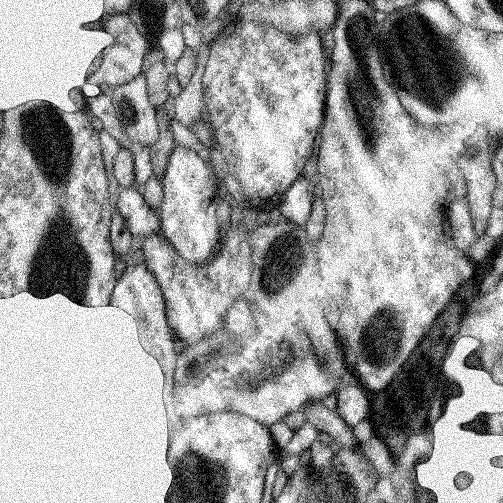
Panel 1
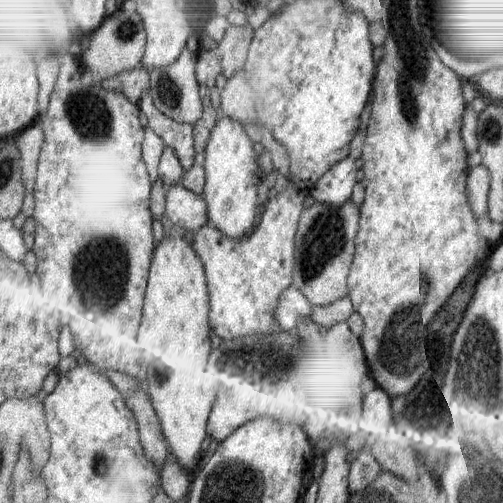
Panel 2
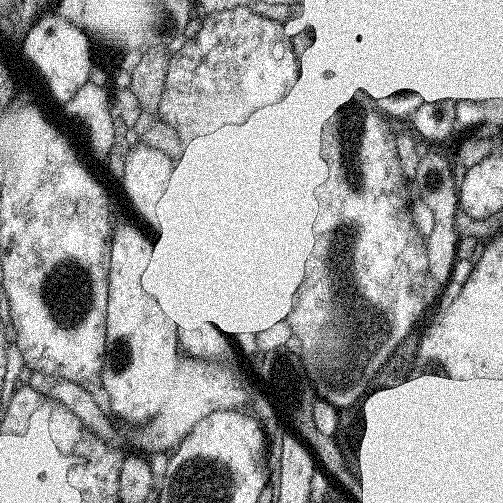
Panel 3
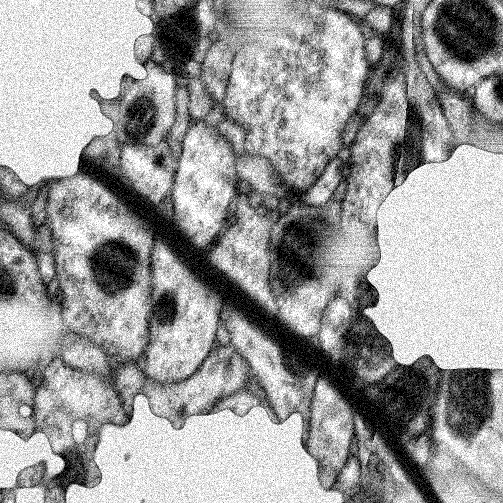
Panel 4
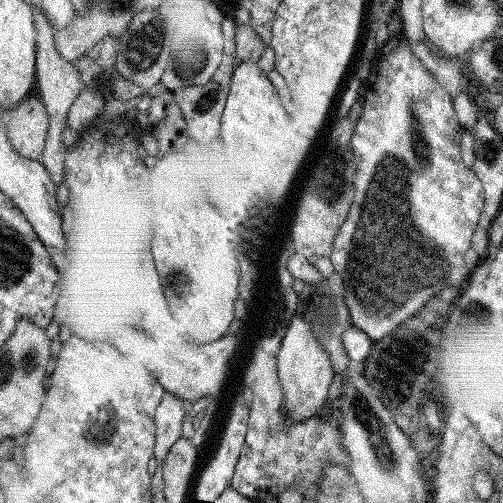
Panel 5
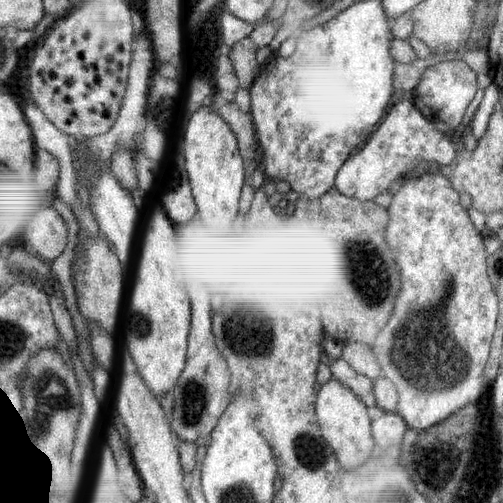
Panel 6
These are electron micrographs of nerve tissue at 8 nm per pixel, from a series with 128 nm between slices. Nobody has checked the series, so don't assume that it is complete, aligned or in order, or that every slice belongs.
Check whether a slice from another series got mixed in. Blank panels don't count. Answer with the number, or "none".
none

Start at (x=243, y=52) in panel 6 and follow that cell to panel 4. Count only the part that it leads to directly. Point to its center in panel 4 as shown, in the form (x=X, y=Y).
(x=215, y=66)

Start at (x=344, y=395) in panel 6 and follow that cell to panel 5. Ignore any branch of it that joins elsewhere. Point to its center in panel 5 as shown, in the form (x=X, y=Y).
(x=306, y=372)

